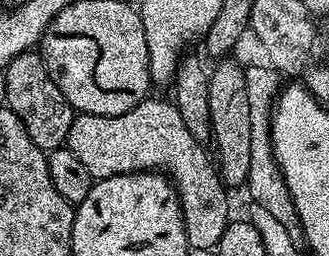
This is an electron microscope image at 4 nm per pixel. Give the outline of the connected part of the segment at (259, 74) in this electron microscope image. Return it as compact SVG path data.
M249 64L244 68L245 83L247 85L249 116L251 117L251 165L248 168L248 180L245 191L248 192L249 201L267 209L269 213L284 228L291 232L299 229L299 218L296 216L295 205L291 200L287 184L279 171L277 162L273 157L273 146L271 144L270 116L274 97L277 95L282 80L279 80L279 71L269 65Z

